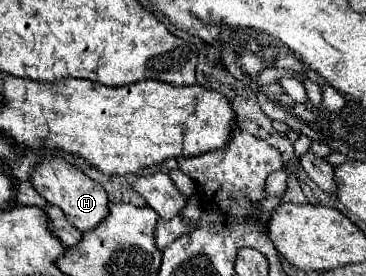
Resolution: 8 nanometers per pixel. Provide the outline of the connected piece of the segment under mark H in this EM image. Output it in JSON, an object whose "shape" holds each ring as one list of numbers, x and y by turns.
{"shape":[[45,158,43,162,39,162,39,166,31,172,31,182,35,184,37,192,49,204,59,206,65,212,67,220,83,234,99,226,109,214,109,196,105,188,93,178,89,178,85,172,75,168,73,164,65,162,63,158]]}

